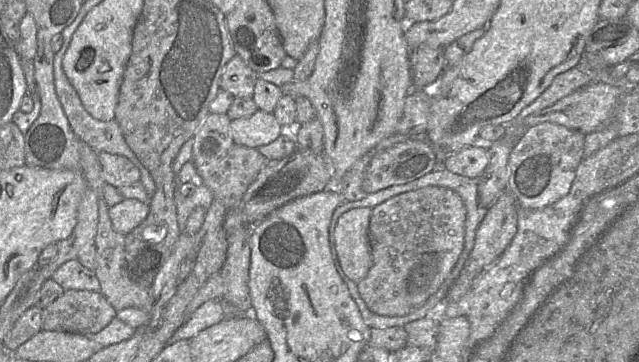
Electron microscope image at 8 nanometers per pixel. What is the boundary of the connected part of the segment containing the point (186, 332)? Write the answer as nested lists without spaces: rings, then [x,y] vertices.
[[[219,299],[208,300],[199,306],[167,341],[167,345],[179,340],[191,339],[202,330],[225,319],[224,310]]]

